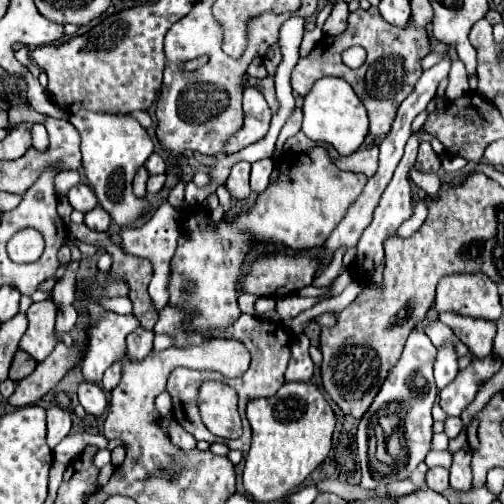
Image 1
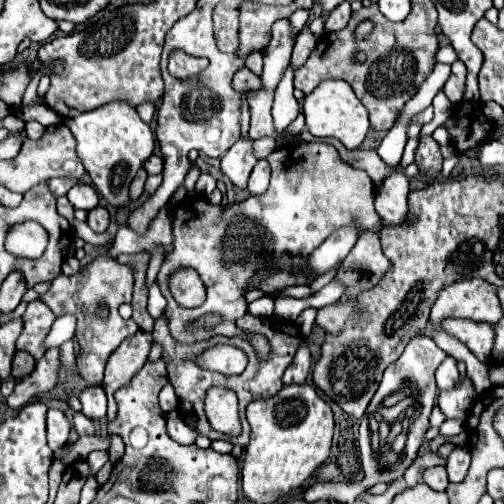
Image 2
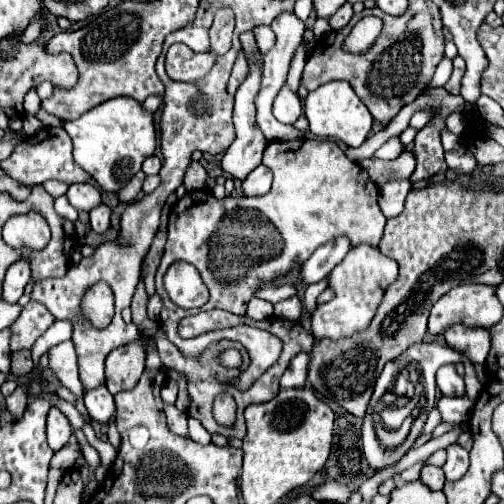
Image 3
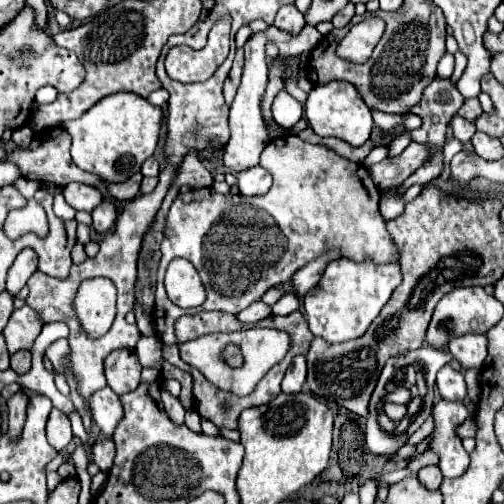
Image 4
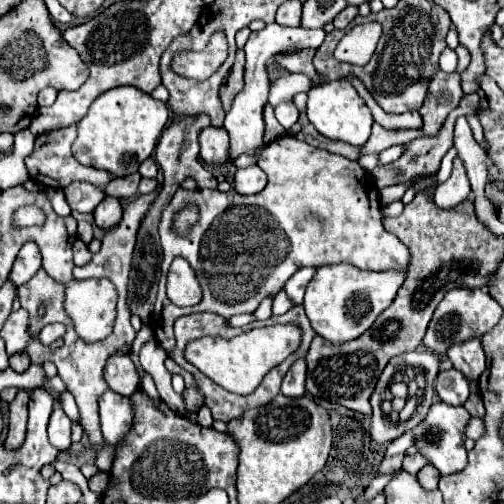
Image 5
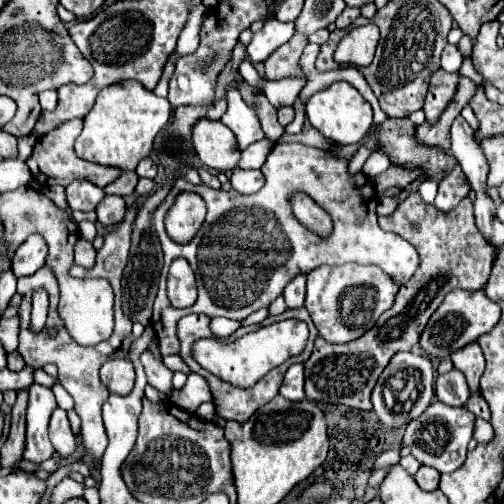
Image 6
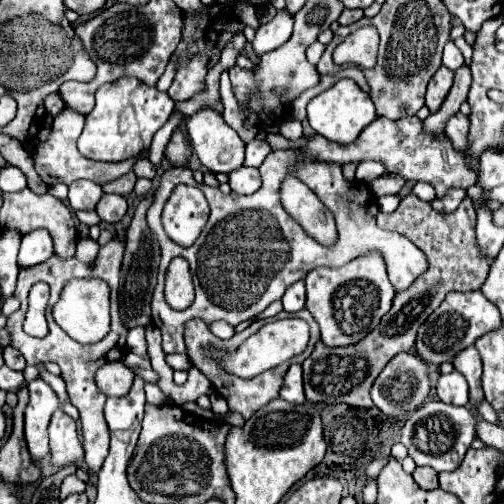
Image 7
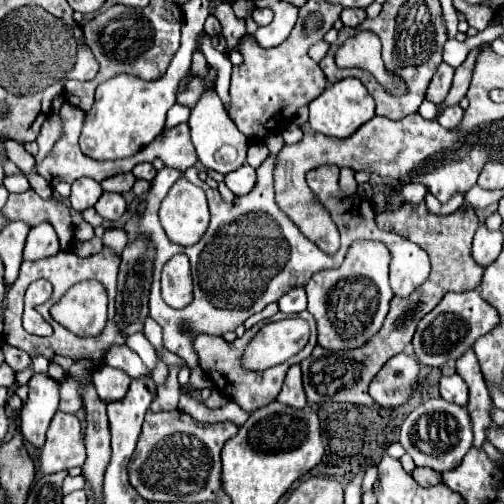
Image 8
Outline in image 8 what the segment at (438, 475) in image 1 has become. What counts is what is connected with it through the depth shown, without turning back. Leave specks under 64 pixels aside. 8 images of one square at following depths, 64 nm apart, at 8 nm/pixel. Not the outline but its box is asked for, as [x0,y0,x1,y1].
[412,468,440,488]

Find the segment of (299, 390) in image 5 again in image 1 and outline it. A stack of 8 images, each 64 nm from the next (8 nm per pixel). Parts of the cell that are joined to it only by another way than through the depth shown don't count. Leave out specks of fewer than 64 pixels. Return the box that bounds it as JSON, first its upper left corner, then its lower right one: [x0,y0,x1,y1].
[286,334,314,382]

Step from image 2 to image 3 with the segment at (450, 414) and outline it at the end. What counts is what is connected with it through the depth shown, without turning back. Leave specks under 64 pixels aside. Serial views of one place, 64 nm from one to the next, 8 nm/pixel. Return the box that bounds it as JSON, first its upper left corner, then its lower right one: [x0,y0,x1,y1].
[436,396,474,424]

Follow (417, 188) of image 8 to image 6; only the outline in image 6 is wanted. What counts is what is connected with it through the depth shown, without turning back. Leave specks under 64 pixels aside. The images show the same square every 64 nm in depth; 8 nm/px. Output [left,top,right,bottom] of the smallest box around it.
[420,173,444,202]

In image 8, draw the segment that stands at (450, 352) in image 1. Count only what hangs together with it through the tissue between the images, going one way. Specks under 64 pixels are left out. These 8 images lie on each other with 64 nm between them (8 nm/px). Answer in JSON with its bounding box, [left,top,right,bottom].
[438,374,468,406]

